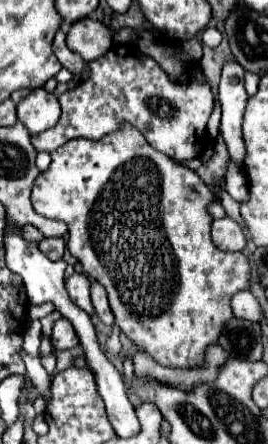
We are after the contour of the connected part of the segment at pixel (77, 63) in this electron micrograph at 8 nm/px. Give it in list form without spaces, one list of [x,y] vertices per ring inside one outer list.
[[[61,30],[55,34],[53,52],[55,52],[57,60],[59,60],[67,70],[71,70],[73,76],[83,76],[83,74],[85,74],[85,60],[83,60],[79,54],[75,54],[75,52],[71,52],[71,50],[67,48],[67,44],[65,44],[65,32],[61,32]]]

